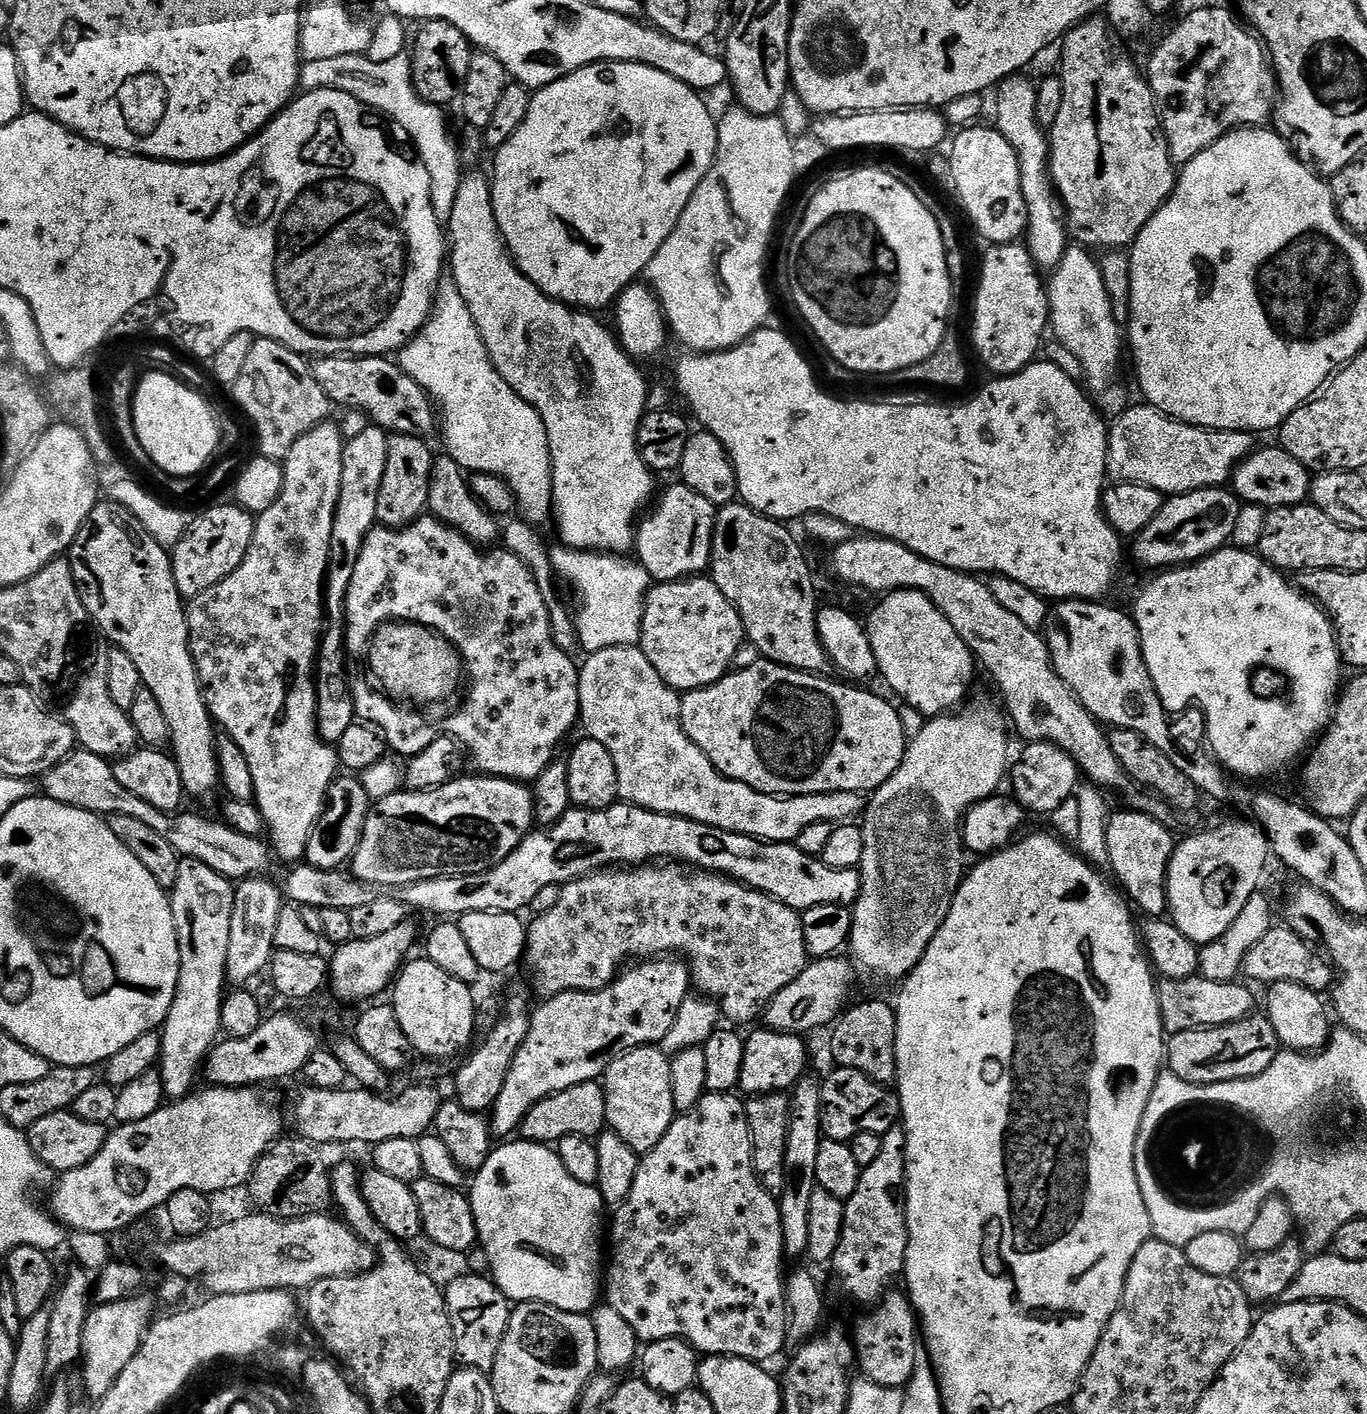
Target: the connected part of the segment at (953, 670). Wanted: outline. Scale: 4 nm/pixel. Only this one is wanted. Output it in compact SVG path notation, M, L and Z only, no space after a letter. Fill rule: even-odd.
M903 588L887 593L881 600L884 601L866 616L879 675L884 675L903 703L914 706L926 718L959 709L969 699L968 687L978 673L977 661L966 642L958 638L942 610L918 590Z

